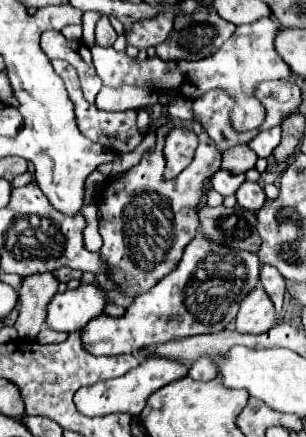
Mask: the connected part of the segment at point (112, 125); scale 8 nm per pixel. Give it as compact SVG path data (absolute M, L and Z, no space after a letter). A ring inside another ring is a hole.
M54 60L52 62L56 74L64 80L66 84L66 90L68 90L68 96L74 104L74 110L76 110L76 126L78 130L88 136L92 142L100 142L102 146L106 146L108 150L116 150L116 152L130 152L134 150L144 134L138 130L138 124L136 124L136 116L138 116L138 110L126 110L126 112L102 112L100 108L96 108L96 104L90 104L84 96L82 96L82 90L80 90L80 82L78 82L78 74L76 70L64 62L64 60Z

